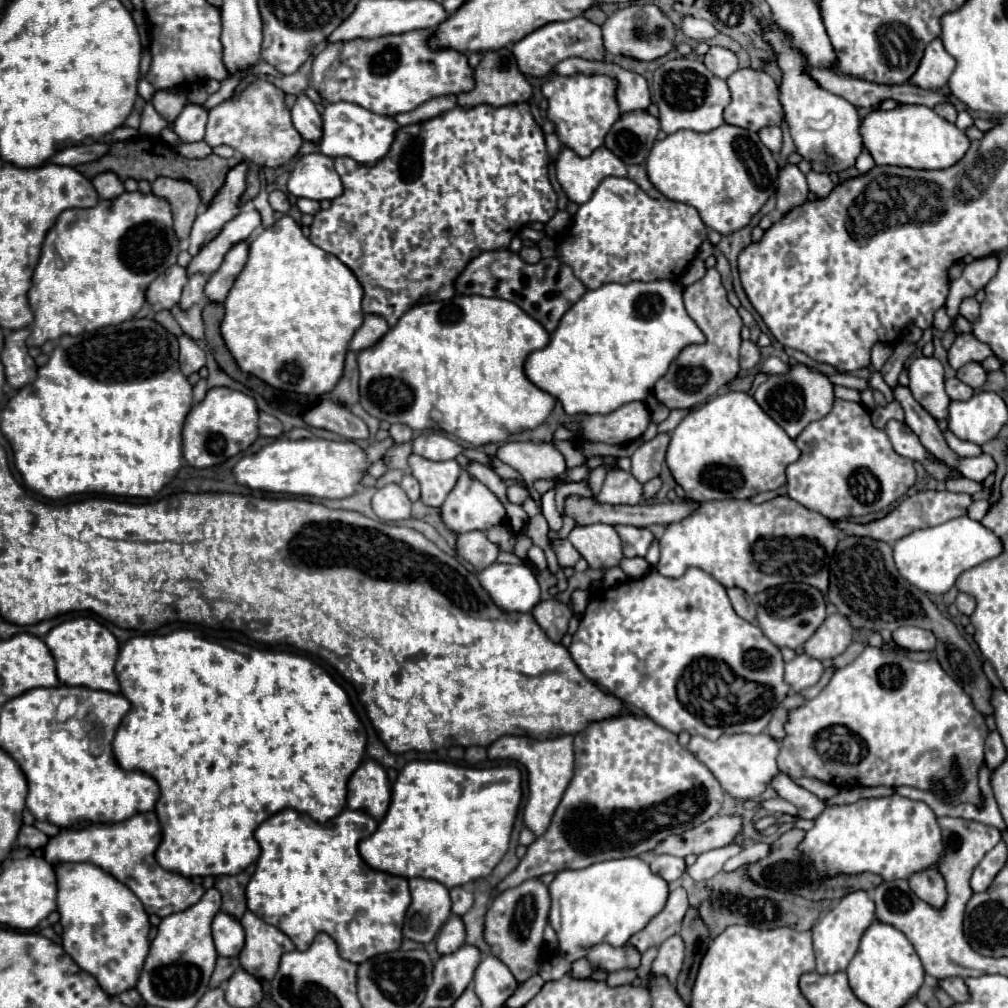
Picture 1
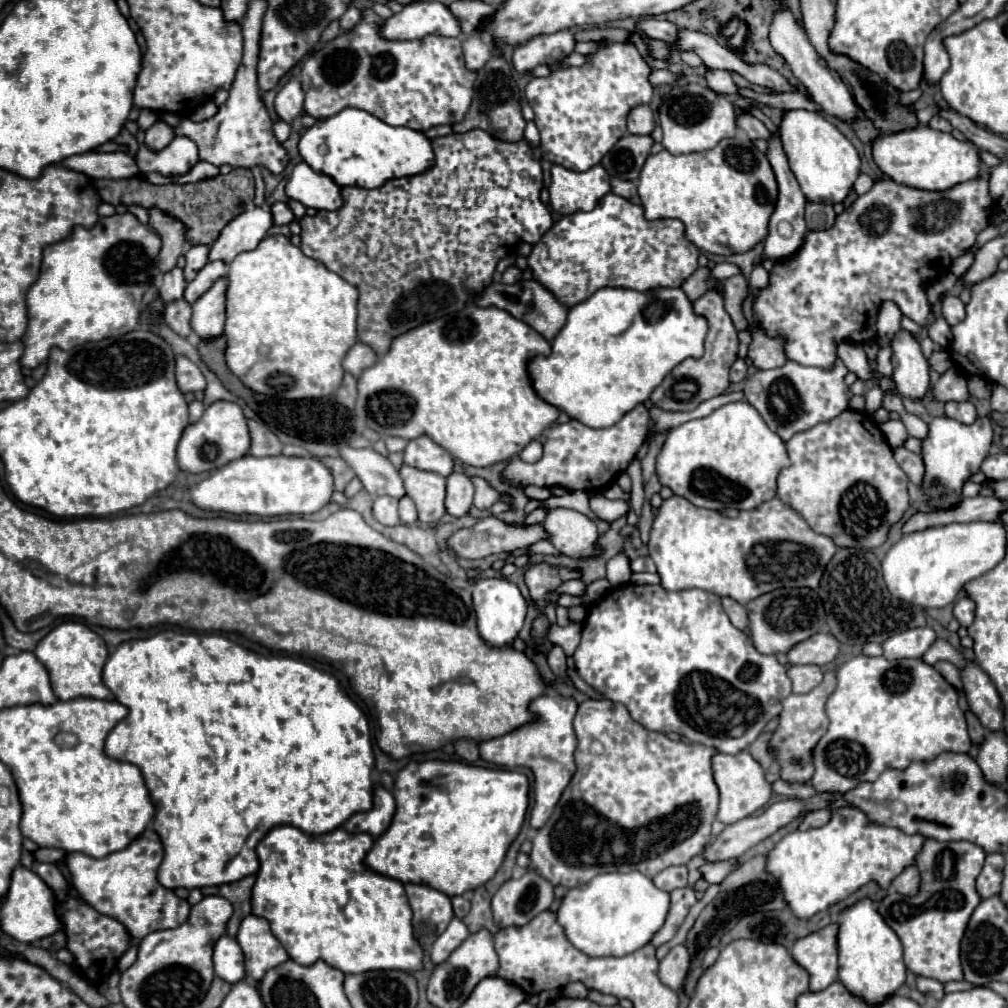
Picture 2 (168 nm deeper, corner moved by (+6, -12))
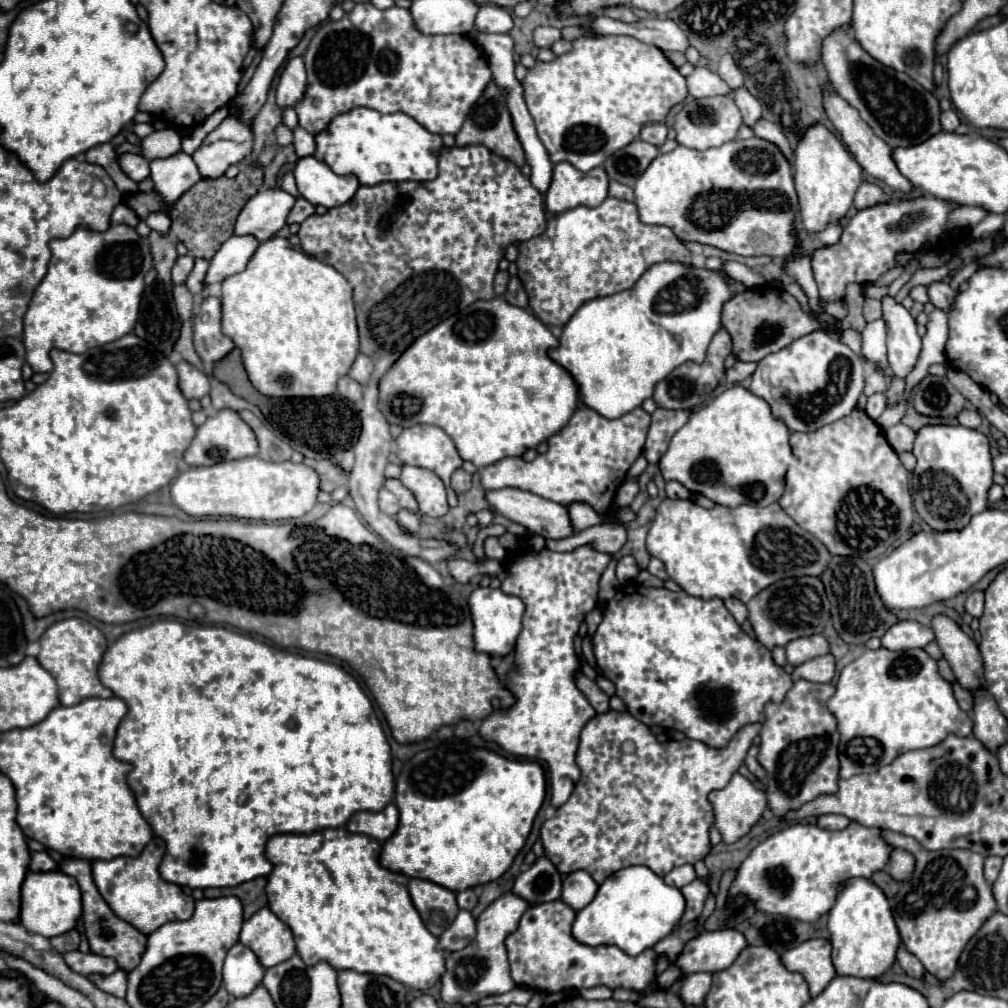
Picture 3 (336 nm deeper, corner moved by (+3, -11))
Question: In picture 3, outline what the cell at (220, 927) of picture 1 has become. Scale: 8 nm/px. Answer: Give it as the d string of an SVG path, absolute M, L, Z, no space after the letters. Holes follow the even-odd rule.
M236 943L224 961L224 989L234 997L250 995L264 977L264 967L258 957L242 943Z

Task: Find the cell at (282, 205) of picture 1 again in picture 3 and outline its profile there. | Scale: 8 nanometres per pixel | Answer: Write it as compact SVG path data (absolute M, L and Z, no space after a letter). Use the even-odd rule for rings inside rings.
M298 197L296 205L292 207L292 211L290 211L290 215L288 215L288 225L292 225L292 223L302 223L302 221L306 221L310 215L314 215L314 213L316 213L316 207L314 207L310 201L306 201L304 197Z

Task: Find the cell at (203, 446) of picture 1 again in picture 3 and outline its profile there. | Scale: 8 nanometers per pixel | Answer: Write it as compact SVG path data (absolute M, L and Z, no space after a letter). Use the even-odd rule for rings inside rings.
M222 409L216 417L208 417L206 423L198 427L196 437L192 439L190 447L184 453L184 461L192 467L200 467L200 465L216 465L220 461L230 461L240 457L252 457L256 453L258 453L258 445L252 429L240 419L236 411Z

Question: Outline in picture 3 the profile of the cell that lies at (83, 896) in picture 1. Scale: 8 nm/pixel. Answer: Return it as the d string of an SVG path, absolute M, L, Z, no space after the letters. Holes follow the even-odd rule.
M36 851L36 853L32 853L30 871L54 871L56 867L58 867L56 861L54 861L46 851Z

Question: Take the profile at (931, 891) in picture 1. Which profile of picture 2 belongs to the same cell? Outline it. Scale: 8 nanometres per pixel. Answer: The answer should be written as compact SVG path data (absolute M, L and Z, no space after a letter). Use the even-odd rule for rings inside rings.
M915 866L905 868L903 874L893 880L893 888L895 888L899 894L905 894L905 896L917 894L919 884L921 884L921 876L919 876L919 870L917 870Z

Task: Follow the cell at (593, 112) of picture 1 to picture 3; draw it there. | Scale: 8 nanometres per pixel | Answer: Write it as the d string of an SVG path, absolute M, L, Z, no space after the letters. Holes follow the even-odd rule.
M582 35L572 41L572 49L568 53L558 55L548 63L538 61L532 69L528 69L522 85L528 111L536 123L538 137L544 143L550 161L566 161L584 173L600 167L614 151L630 145L640 135L640 129L644 125L664 123L670 109L688 97L686 77L678 73L678 69L666 59L662 49L624 35Z

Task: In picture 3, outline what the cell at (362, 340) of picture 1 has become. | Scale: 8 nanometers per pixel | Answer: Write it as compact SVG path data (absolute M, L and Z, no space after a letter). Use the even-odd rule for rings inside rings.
M358 355L356 357L356 361L354 361L354 365L352 365L352 369L350 369L350 377L354 379L354 381L358 381L360 385L366 385L368 383L368 379L370 379L370 375L372 375L372 371L374 371L374 365L372 365L372 359L368 357L368 355Z

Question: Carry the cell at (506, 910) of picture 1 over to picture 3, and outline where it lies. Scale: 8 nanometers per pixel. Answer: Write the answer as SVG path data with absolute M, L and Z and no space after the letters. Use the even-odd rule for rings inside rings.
M540 857L516 877L512 893L524 897L530 905L556 901L562 895L562 875L548 857Z

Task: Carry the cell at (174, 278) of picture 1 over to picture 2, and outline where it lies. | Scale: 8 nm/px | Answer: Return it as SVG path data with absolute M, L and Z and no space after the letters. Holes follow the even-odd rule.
M173 268L169 272L163 274L163 282L159 286L159 298L161 302L165 302L165 306L169 302L175 302L179 298L183 298L183 290L185 290L185 278L183 278L183 270L181 268Z

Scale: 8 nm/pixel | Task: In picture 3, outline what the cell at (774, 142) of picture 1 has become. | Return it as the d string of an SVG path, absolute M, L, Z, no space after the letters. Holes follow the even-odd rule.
M740 87L736 93L734 93L734 103L738 105L742 117L744 117L744 123L746 125L752 125L754 121L758 121L762 117L762 107L760 107L760 101L748 93L746 87Z

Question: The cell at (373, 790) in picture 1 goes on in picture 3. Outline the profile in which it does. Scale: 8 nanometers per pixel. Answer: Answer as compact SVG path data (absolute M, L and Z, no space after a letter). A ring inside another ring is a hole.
M390 803L386 809L372 813L372 811L358 811L350 817L346 825L352 833L362 833L368 837L374 837L376 841L384 843L398 827L398 809L394 803Z

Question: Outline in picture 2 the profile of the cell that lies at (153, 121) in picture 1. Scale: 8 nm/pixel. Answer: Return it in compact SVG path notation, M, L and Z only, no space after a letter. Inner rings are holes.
M141 110L137 124L139 124L139 128L141 128L143 132L145 132L149 126L153 126L155 122L157 122L157 114L155 114L153 110Z

